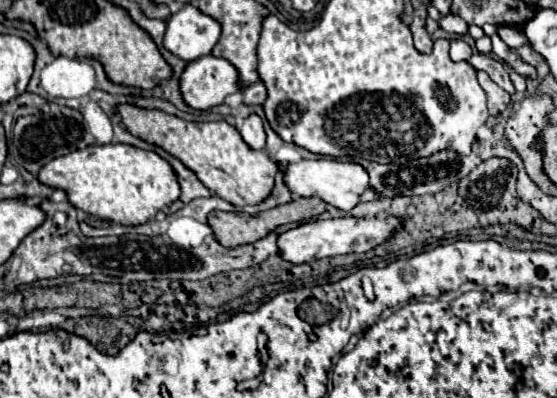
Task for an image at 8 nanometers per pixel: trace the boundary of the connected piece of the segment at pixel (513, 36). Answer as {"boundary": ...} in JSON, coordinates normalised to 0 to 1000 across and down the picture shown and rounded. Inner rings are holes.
{"boundary":[[[903,60],[896,70],[896,90],[914,121],[935,121],[946,106],[946,90],[939,85],[939,75],[925,70],[925,65],[914,65],[914,60]]]}

